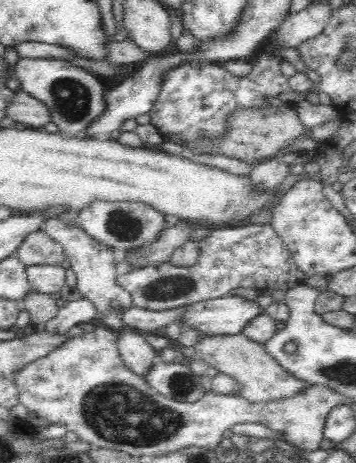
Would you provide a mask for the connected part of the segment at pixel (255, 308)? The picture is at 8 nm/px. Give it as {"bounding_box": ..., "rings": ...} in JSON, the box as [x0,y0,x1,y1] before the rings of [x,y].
{"bounding_box":[179,295,264,336],"rings":[[[226,295],[189,304],[179,318],[183,324],[204,336],[237,335],[264,309],[256,301]]]}

